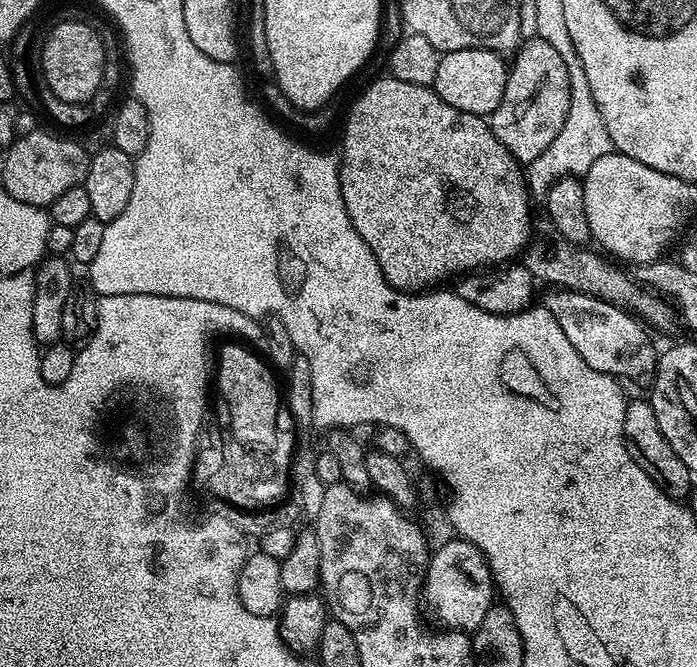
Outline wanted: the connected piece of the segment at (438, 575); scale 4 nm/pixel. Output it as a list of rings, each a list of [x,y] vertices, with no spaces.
[[[451,538],[440,549],[431,553],[428,570],[424,573],[422,600],[432,607],[432,612],[441,620],[443,627],[458,632],[475,632],[486,618],[486,610],[494,603],[492,572],[486,558],[470,542]]]

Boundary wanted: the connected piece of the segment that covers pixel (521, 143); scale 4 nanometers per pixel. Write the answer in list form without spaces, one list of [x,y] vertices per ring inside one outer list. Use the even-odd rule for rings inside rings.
[[[538,35],[525,39],[511,57],[502,102],[498,102],[490,117],[494,138],[510,150],[521,166],[530,165],[554,142],[569,110],[570,74],[566,62],[562,62],[562,54]]]

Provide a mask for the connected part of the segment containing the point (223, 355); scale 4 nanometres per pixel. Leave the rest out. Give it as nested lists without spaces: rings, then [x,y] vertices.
[[[224,342],[220,348],[220,369],[214,372],[214,384],[220,387],[220,396],[228,407],[226,424],[236,424],[236,436],[248,440],[248,444],[268,444],[272,432],[282,427],[282,388],[272,377],[273,369],[248,348],[251,347],[240,342]]]

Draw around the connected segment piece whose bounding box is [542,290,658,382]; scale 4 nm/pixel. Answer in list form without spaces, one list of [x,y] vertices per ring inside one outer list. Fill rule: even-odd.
[[[567,290],[549,292],[552,293],[542,300],[543,307],[547,308],[549,314],[562,326],[562,334],[566,334],[570,346],[578,350],[582,362],[586,362],[590,370],[598,370],[624,382],[648,382],[655,377],[658,348],[652,345],[652,340],[648,337],[649,329],[633,313],[590,294]]]

